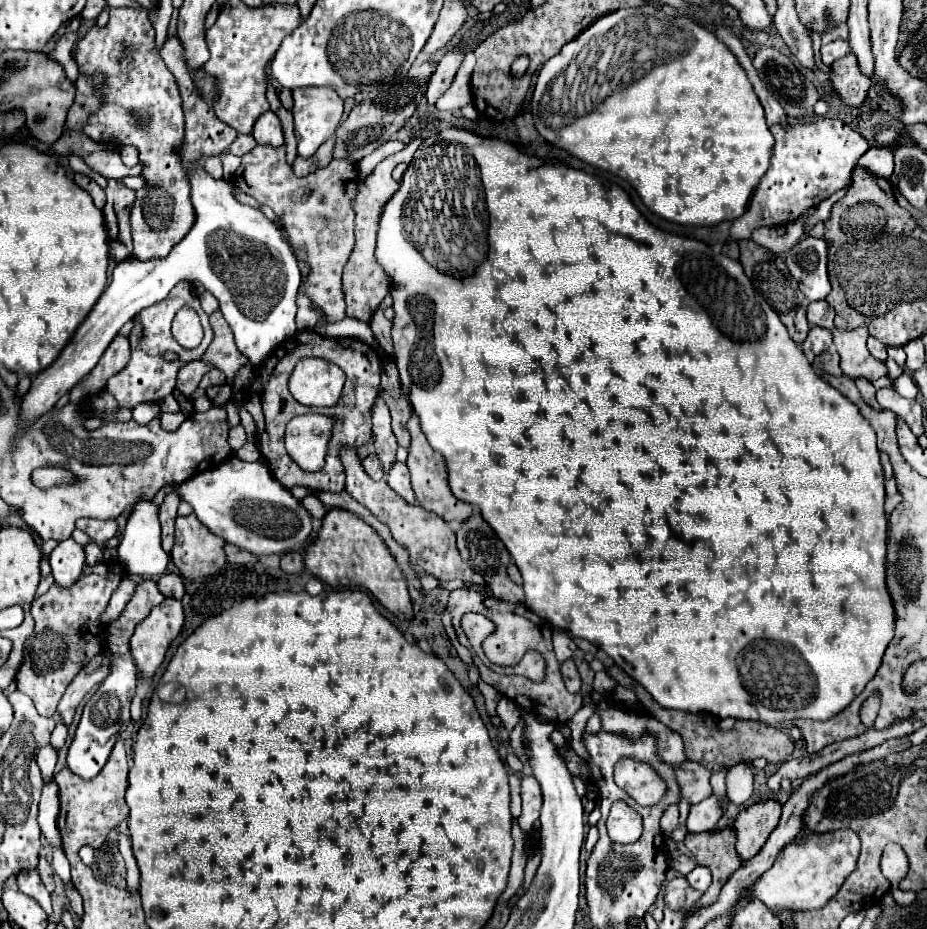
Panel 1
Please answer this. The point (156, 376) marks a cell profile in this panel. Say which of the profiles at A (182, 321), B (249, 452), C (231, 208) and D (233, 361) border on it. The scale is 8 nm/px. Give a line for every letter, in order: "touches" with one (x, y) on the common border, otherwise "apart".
A: touches (200, 322)
B: apart
C: touches (178, 283)
D: touches (212, 339)

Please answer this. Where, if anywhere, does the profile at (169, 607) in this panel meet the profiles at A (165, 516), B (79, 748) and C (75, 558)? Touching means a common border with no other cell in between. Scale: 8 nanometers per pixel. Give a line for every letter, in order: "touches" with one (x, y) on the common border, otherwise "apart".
A: apart
B: touches (135, 665)
C: apart

